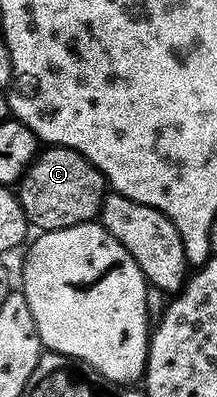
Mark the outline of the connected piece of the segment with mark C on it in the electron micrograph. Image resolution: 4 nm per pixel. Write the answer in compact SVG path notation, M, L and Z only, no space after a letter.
M49 146L28 166L16 194L29 224L39 232L48 232L93 222L99 216L107 191L107 181L99 169L80 152L64 146Z

